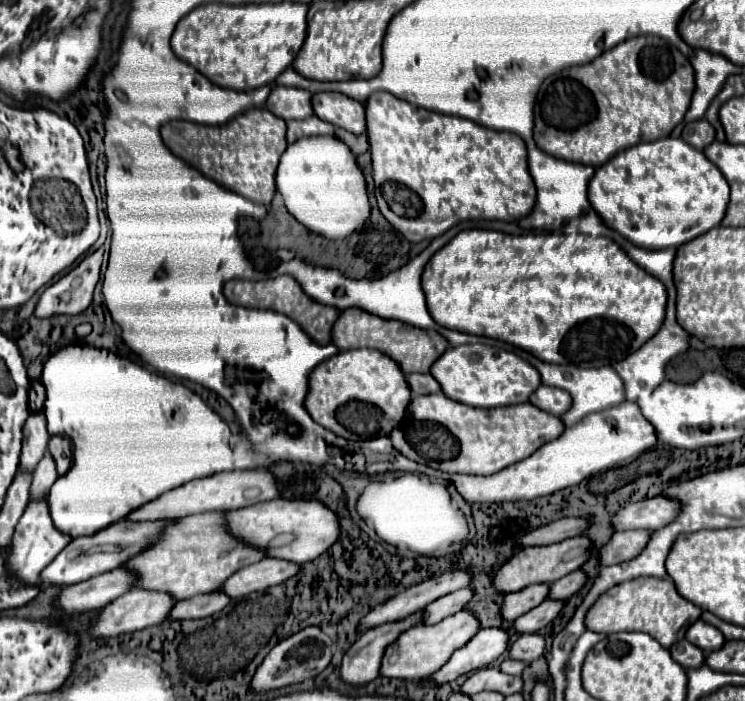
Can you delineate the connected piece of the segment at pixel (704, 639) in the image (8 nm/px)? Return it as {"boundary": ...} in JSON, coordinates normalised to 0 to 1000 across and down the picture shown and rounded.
{"boundary":[[[940,883],[937,889],[932,889],[932,892],[921,900],[921,912],[923,912],[926,917],[932,917],[934,923],[940,923],[942,929],[948,929],[948,932],[964,929],[964,926],[972,920],[972,914],[974,914],[972,906],[969,906],[961,894],[945,889],[942,883]]]}

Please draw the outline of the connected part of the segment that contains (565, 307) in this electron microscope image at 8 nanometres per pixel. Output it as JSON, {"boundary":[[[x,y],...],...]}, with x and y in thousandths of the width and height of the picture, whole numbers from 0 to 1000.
{"boundary":[[[626,327],[577,369],[566,395],[577,449],[588,464],[679,486],[733,518],[765,518],[773,524],[824,521],[856,501],[886,472],[897,432],[889,401],[856,381],[816,338],[682,335],[658,327]]]}

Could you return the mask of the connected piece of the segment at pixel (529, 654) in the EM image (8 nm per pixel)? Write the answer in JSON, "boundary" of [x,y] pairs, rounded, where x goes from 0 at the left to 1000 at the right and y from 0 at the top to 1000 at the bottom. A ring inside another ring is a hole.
{"boundary":[[[706,903],[698,906],[687,923],[685,923],[685,937],[687,940],[701,940],[703,946],[714,946],[730,932],[733,923],[733,909],[725,903]]]}

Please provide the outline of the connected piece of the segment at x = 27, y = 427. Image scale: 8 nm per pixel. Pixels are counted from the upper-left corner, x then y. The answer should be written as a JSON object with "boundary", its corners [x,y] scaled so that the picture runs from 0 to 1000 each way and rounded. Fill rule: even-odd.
{"boundary":[[[40,586],[35,603],[32,603],[32,626],[30,626],[30,652],[27,666],[46,672],[46,660],[51,660],[51,652],[64,638],[64,615],[62,615],[62,595],[56,586]]]}

